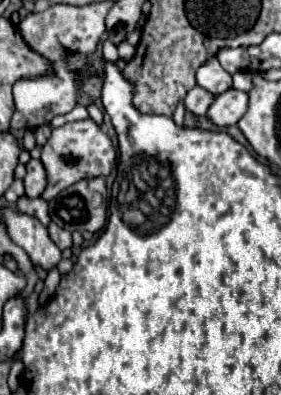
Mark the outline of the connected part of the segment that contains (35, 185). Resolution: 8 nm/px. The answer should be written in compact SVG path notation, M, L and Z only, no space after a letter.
M30 159L26 169L28 169L28 173L24 177L26 195L28 197L40 197L42 191L46 189L46 169L44 169L40 159Z

